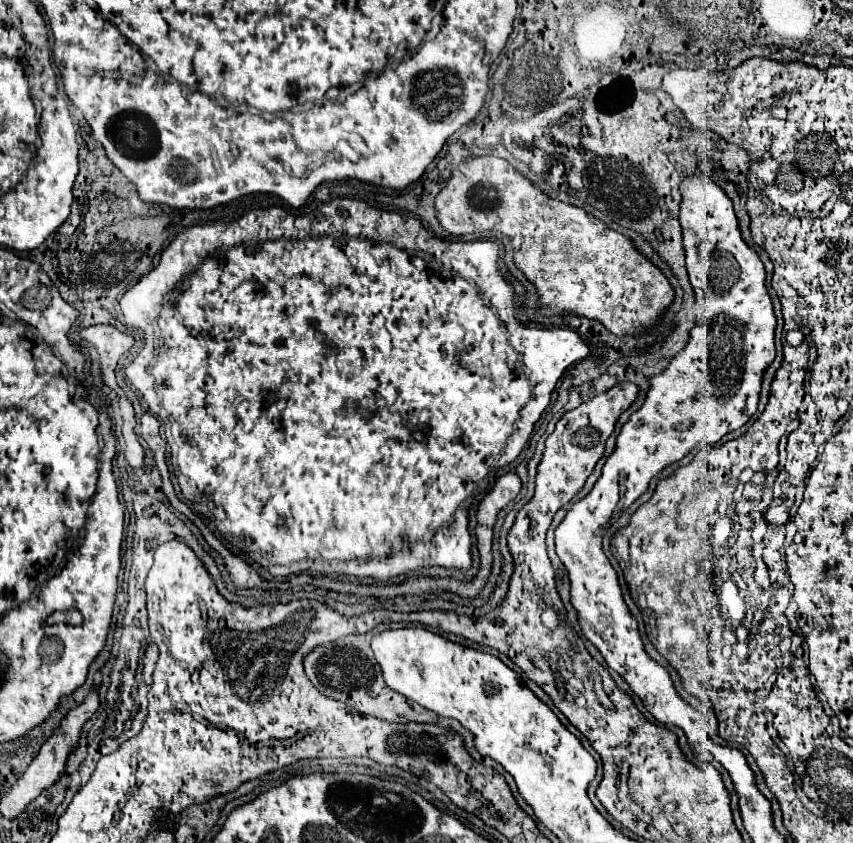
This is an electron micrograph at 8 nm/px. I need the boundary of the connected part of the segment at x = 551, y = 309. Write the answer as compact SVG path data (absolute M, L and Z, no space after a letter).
M481 156L481 158L475 158L475 160L469 160L469 162L463 162L455 168L451 180L447 182L447 186L441 190L441 194L437 196L437 218L441 222L441 226L455 234L455 228L491 228L491 230L499 230L507 236L511 236L511 244L513 244L513 250L515 250L515 264L517 268L527 276L529 282L533 282L539 290L539 296L541 296L541 304L547 306L545 310L545 316L553 316L553 314L559 314L559 312L575 312L575 314L581 314L581 316L587 316L587 318L593 318L593 320L599 320L607 330L611 330L613 334L637 334L639 330L645 330L649 326L653 326L657 320L659 320L659 314L663 312L665 306L671 304L673 300L673 288L669 284L669 280L663 276L663 272L653 266L647 258L643 258L631 244L631 240L611 228L607 228L601 220L589 216L585 210L577 208L577 206L571 206L571 204L563 204L559 200L553 200L553 198L547 198L539 188L535 188L523 174L519 174L515 168L511 168L505 160L501 158L495 158L495 156Z

